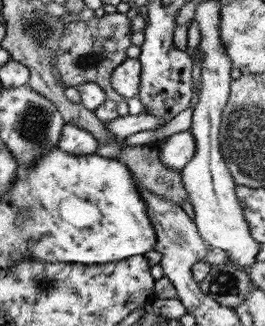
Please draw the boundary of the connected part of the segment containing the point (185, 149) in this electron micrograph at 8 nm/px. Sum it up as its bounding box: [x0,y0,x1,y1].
[157,130,193,172]

